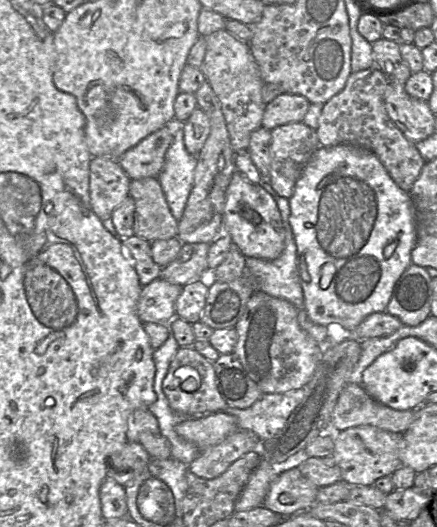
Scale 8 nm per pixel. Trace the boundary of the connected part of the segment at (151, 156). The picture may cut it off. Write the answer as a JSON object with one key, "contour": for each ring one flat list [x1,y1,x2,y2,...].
{"contour":[[174,125,164,126,128,149,118,160,131,180,157,177,165,164,165,155,173,142]]}

